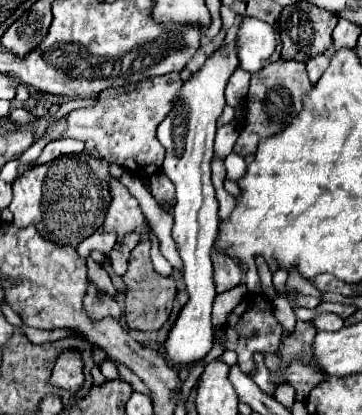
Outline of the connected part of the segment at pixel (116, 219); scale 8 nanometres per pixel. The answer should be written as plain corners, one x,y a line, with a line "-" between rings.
117,179
109,181
109,191
111,191
111,203
105,215
103,229
105,231
115,231
119,239
129,233
129,231
139,231
143,233
143,241
147,239
145,231
149,229
147,219
143,217
139,203
131,197
131,193
125,189
123,183

